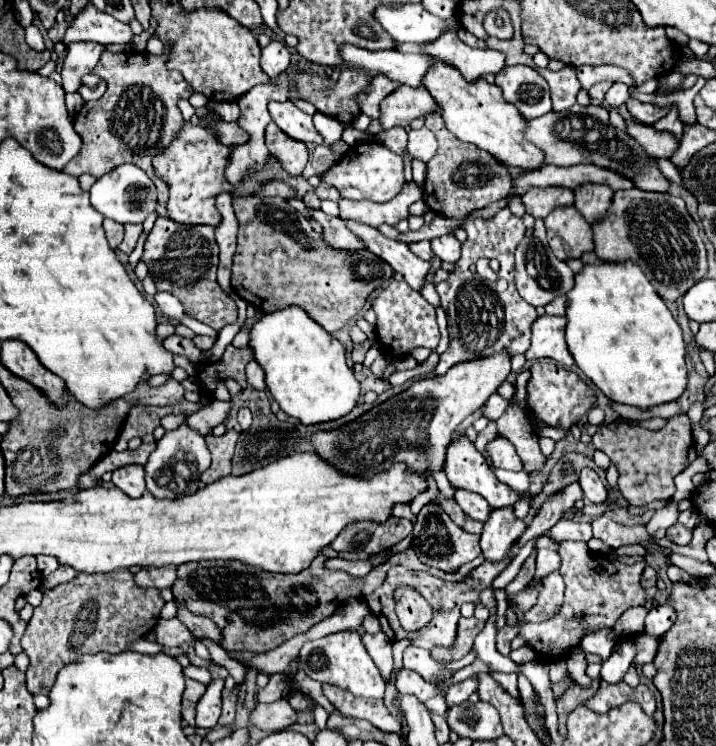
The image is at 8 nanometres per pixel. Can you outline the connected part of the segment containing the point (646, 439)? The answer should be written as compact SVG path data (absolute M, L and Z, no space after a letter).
M674 416L658 432L644 430L640 426L618 424L616 430L600 426L592 436L596 450L602 450L618 470L618 486L622 496L632 506L646 506L654 500L668 500L674 496L674 476L680 474L692 460L696 460L694 438L688 416Z

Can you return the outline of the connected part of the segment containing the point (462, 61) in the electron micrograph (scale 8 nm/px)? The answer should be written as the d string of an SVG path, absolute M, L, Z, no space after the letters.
M444 32L444 36L432 44L398 43L398 51L434 56L460 70L468 82L484 78L486 74L498 74L504 68L502 52L490 48L470 48L456 32Z

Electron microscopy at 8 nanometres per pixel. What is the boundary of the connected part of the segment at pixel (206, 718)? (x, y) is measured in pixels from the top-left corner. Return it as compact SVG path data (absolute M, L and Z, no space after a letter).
M216 678L204 692L204 696L200 698L196 710L196 726L198 728L206 728L212 730L218 724L220 718L220 692L224 688L224 680Z

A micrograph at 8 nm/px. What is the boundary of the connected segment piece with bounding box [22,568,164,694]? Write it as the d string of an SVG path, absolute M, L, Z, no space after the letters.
M126 568L108 574L80 572L72 582L46 592L22 636L22 648L30 658L26 670L30 694L48 694L56 672L82 654L124 652L130 642L146 636L158 624L162 606L160 590L136 586L134 574Z

